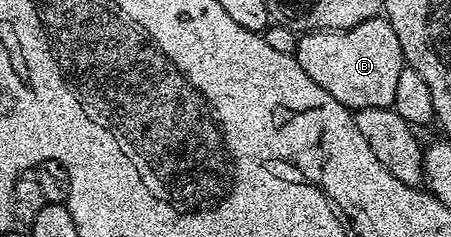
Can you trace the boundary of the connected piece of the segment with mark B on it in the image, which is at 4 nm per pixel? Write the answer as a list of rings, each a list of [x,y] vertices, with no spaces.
[[[376,17],[369,21],[361,21],[361,25],[353,25],[348,31],[308,31],[299,35],[299,44],[294,53],[295,60],[341,105],[350,107],[352,112],[370,107],[389,107],[397,94],[397,80],[401,77],[403,68],[403,54],[401,41],[397,41],[397,33],[393,33],[393,25],[386,17]]]

